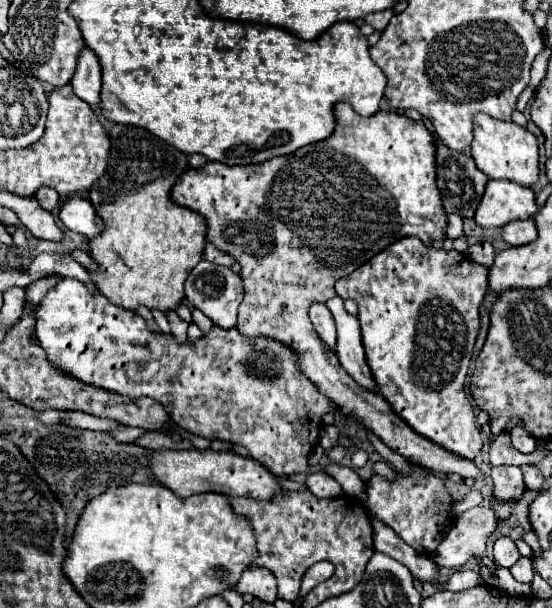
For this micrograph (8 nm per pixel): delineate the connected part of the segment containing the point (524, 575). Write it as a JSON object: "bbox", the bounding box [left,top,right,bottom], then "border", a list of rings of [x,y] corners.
{"bbox":[510,557,534,583],"border":[[[520,557],[516,565],[512,565],[510,573],[514,575],[516,581],[522,581],[522,583],[532,583],[532,577],[534,577],[534,569],[532,569],[532,561],[528,557]]]}

